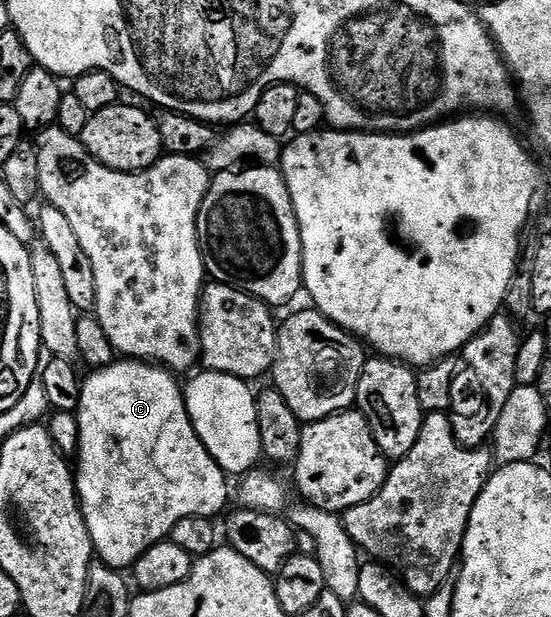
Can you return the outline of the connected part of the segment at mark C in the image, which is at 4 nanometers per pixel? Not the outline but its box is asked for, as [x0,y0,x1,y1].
[73,360,229,572]

